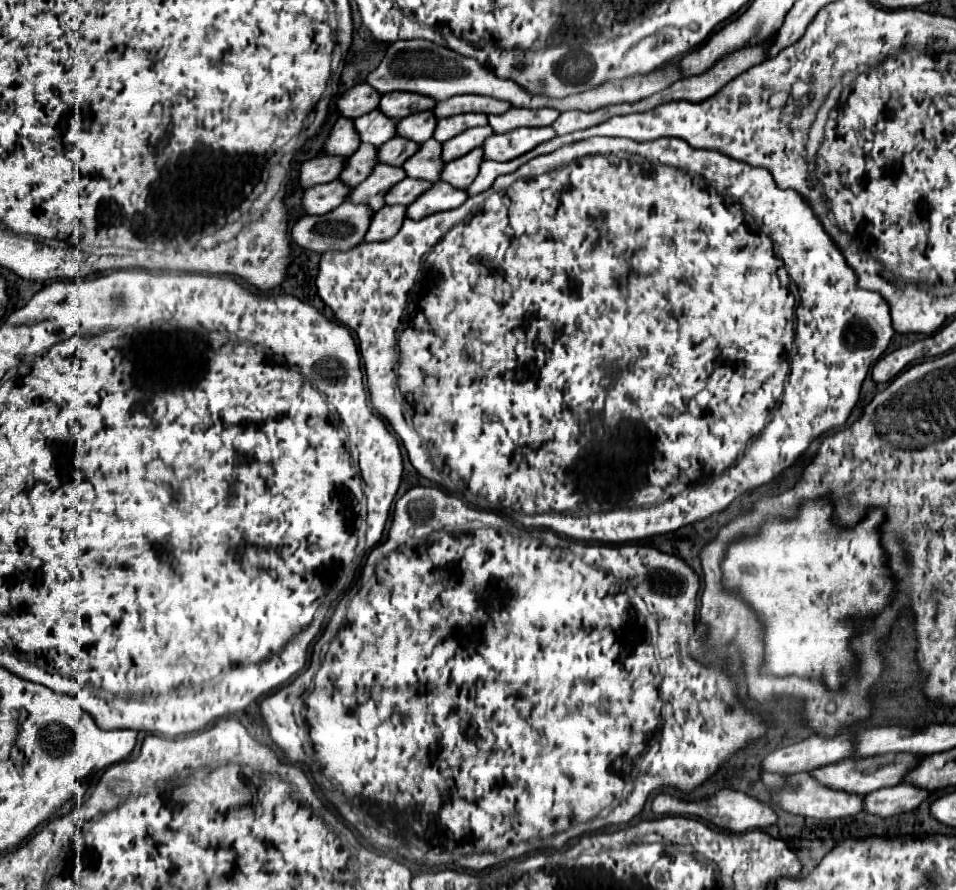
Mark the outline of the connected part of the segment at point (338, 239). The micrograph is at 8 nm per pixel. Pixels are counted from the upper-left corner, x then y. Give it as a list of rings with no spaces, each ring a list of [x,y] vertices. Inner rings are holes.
[[[343,202],[341,206],[337,206],[335,210],[331,210],[329,214],[323,216],[305,216],[301,218],[293,230],[291,236],[293,240],[307,250],[313,252],[327,252],[327,250],[351,250],[355,246],[359,246],[365,238],[365,232],[371,224],[373,218],[373,210],[367,204],[353,204],[353,202]]]

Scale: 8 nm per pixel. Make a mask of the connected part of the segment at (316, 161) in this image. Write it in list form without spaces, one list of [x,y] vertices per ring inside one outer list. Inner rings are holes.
[[[315,156],[313,160],[305,162],[301,166],[301,186],[311,188],[317,184],[325,184],[331,180],[337,180],[337,176],[343,172],[347,158],[345,156]]]

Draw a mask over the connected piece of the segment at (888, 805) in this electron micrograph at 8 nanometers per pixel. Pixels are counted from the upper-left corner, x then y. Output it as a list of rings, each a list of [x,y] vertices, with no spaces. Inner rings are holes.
[[[901,782],[897,786],[881,788],[877,792],[867,794],[865,796],[865,812],[887,818],[887,816],[893,816],[893,814],[915,810],[929,796],[931,796],[929,790],[915,788],[913,784]]]

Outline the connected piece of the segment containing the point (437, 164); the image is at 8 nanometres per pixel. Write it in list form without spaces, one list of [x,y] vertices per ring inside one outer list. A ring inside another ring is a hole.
[[[435,138],[421,144],[419,152],[403,164],[407,176],[429,180],[429,182],[439,180],[443,166],[445,166],[445,162],[441,160],[441,142],[437,142]]]

